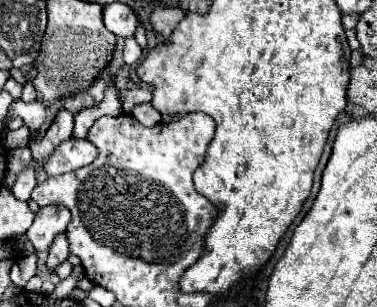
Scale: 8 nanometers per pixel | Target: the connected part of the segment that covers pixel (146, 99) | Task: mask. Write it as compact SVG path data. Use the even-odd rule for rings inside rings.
M140 87L120 91L120 103L126 113L132 113L132 109L140 103L150 103L150 97L152 97L152 93L148 89L140 89Z

